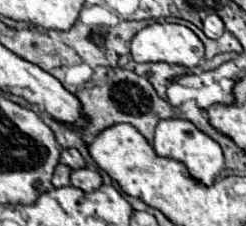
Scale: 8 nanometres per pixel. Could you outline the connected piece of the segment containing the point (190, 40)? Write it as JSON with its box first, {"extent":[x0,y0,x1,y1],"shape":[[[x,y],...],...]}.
{"extent":[131,22,205,68],"shape":[[[155,22],[135,34],[131,56],[135,62],[167,62],[195,68],[203,60],[205,50],[203,42],[187,26]]]}

